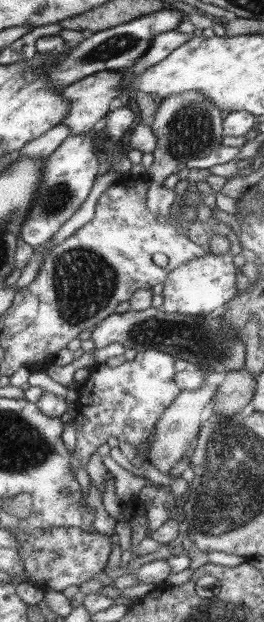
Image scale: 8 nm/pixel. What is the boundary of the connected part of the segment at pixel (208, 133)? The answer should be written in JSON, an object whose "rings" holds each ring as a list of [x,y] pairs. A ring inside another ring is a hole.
{"rings":[[[191,89],[181,91],[179,94],[164,98],[156,107],[151,129],[157,138],[157,148],[153,152],[155,160],[147,168],[150,177],[150,188],[147,192],[147,208],[158,216],[168,216],[170,208],[175,201],[174,189],[167,189],[163,182],[167,177],[178,172],[179,164],[186,164],[193,158],[205,158],[223,146],[222,122],[227,111],[215,106],[201,91]]]}

